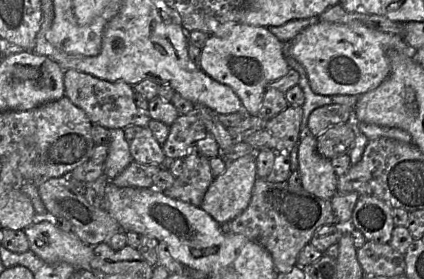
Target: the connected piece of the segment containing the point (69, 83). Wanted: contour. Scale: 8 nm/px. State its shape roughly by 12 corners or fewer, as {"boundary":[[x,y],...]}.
{"boundary":[[66,69],[65,96],[92,124],[144,127],[126,82]]}

